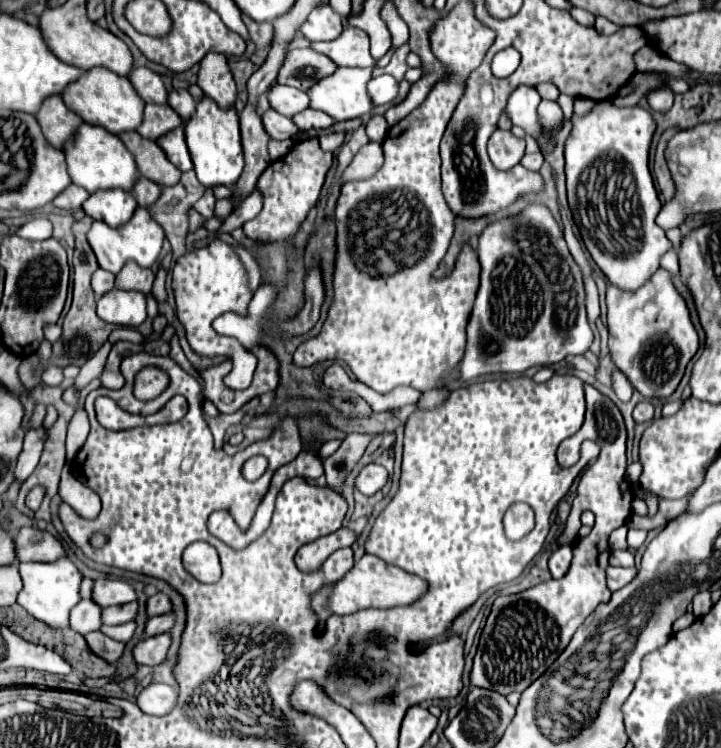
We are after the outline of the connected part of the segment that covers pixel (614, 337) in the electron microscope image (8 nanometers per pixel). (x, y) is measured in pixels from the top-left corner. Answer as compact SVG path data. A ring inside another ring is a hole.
M660 268L636 292L624 292L608 284L606 304L610 330L608 348L614 364L642 396L668 398L678 388L686 364L700 348L700 338L690 320L690 310L674 286L672 274Z

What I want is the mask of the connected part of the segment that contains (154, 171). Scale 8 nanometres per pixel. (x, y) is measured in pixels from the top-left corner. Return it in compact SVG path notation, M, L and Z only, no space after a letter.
M124 132L120 134L120 140L134 154L136 166L144 178L160 186L172 186L180 182L182 172L172 166L172 162L166 158L164 150L156 142L142 138L138 132Z

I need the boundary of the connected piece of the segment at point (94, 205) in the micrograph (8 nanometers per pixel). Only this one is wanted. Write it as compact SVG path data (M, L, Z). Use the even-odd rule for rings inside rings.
M98 190L84 202L84 212L112 228L124 226L138 208L136 198L124 190Z

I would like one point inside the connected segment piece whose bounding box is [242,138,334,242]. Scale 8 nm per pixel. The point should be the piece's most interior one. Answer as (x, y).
(291, 186)

